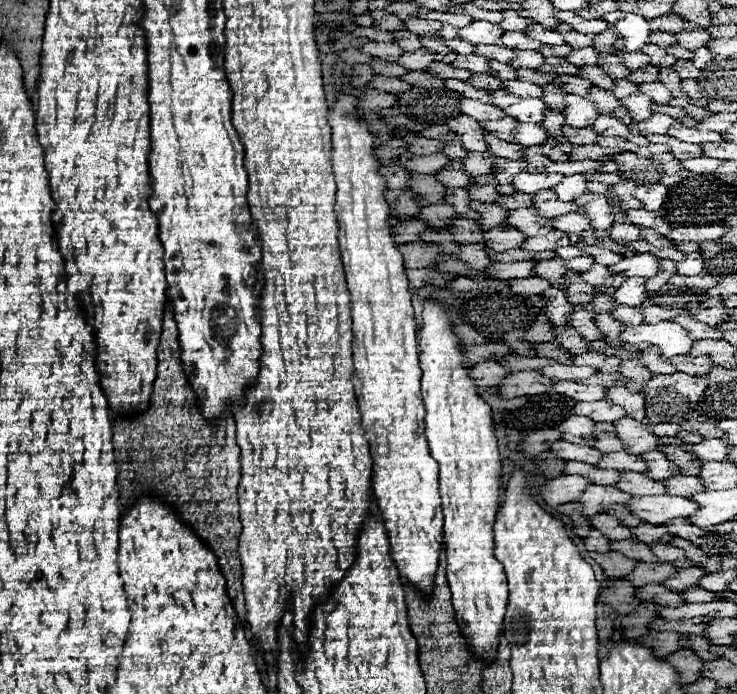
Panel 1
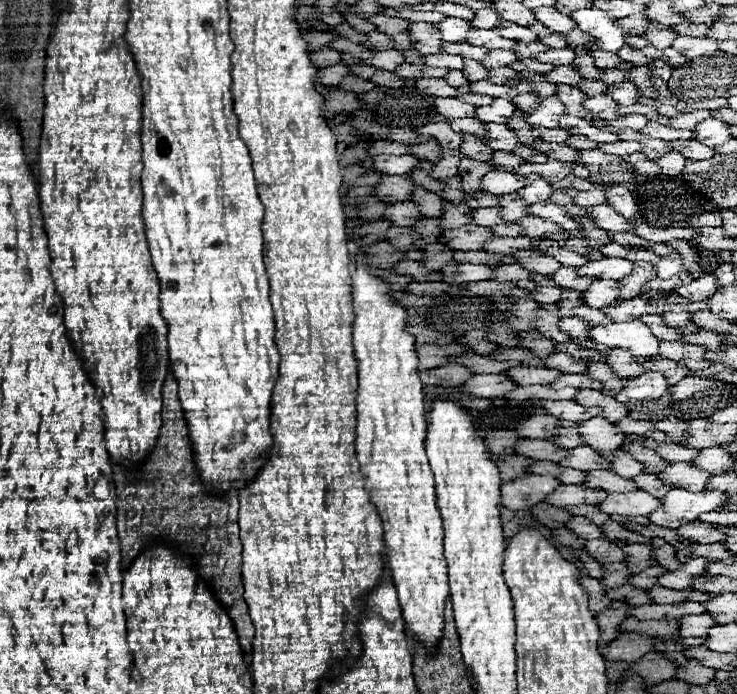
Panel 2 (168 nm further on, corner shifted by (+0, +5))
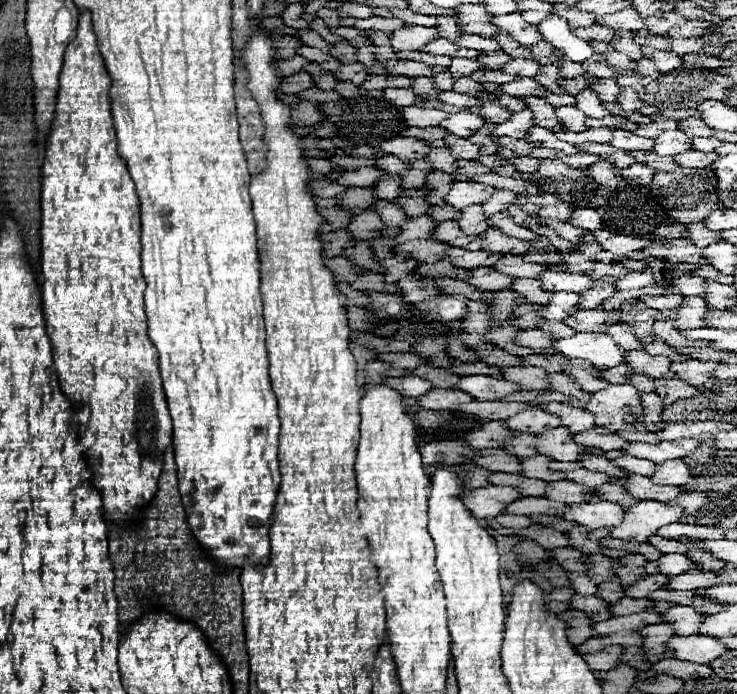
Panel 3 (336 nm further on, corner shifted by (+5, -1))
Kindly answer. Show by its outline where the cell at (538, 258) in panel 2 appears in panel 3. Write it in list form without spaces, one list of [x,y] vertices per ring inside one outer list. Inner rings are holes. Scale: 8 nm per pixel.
[[[478,267],[472,271],[468,281],[482,291],[502,291],[502,289],[508,289],[516,281],[516,277],[504,275],[494,267]]]

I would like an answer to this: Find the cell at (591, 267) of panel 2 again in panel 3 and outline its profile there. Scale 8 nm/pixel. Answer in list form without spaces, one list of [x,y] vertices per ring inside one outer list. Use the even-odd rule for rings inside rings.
[[[550,269],[538,277],[542,281],[542,287],[546,291],[578,291],[584,293],[594,287],[594,279],[586,273],[568,273],[568,271],[558,271]]]

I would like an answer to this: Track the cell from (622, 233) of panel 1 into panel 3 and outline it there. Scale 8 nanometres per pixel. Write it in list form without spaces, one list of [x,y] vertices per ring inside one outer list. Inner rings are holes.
[[[548,227],[548,231],[552,233],[552,239],[550,239],[550,241],[552,241],[552,245],[554,245],[558,251],[574,251],[574,249],[576,249],[576,243],[570,243],[568,239],[562,239],[552,227]]]

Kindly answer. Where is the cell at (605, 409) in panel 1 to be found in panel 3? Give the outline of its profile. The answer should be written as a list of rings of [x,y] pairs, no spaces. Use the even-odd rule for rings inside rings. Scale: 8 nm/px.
[[[530,407],[524,409],[522,413],[510,417],[508,427],[514,431],[524,431],[524,433],[544,433],[546,429],[556,429],[562,425],[560,417],[542,411],[540,407]]]

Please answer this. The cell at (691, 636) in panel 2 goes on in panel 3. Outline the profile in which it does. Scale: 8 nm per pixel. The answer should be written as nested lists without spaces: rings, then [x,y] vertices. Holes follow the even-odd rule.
[[[656,623],[648,625],[638,631],[646,641],[644,641],[644,653],[648,655],[650,663],[658,663],[664,657],[672,657],[672,649],[668,649],[668,641],[672,639],[674,631],[670,623]]]

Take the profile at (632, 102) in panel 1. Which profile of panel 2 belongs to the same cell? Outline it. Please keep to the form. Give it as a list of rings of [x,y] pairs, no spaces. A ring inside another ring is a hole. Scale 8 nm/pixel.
[[[597,95],[597,97],[589,97],[585,107],[589,107],[589,111],[593,113],[595,119],[601,121],[611,121],[617,117],[617,109],[619,105],[615,101],[611,101],[611,97],[607,95]]]

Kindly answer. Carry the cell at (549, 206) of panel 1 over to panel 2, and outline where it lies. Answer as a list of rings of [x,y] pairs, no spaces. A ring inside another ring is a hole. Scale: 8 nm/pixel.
[[[517,193],[499,195],[497,207],[501,207],[501,219],[507,223],[513,223],[513,221],[521,219],[523,215],[527,215],[527,205],[525,205],[525,201],[519,199]]]

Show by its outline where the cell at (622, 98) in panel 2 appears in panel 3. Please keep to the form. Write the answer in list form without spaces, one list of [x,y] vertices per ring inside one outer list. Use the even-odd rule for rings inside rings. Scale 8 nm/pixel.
[[[584,89],[582,93],[576,95],[576,107],[582,109],[588,117],[606,117],[608,109],[600,101],[600,95],[592,89]]]

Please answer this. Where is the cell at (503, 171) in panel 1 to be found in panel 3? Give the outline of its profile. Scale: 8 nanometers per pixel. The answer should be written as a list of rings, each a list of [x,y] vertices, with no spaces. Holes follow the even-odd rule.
[[[432,171],[426,179],[426,187],[432,189],[430,195],[428,195],[428,201],[432,205],[444,205],[444,197],[448,195],[452,183],[454,183],[454,175],[448,175],[448,173],[440,173],[440,171]]]

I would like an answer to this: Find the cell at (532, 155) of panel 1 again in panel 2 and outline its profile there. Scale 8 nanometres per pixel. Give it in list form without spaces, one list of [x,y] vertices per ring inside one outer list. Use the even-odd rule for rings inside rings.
[[[495,151],[493,157],[491,157],[491,165],[495,169],[507,169],[507,171],[511,171],[511,169],[519,167],[521,163],[525,163],[525,161],[515,157],[515,155],[511,155],[511,153],[507,153],[507,151]]]

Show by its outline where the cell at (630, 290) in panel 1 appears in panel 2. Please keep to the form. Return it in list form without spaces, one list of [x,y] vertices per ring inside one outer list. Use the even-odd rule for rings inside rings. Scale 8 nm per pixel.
[[[593,281],[587,291],[581,293],[583,305],[589,305],[593,309],[603,309],[605,305],[611,305],[617,301],[619,283],[617,281]]]

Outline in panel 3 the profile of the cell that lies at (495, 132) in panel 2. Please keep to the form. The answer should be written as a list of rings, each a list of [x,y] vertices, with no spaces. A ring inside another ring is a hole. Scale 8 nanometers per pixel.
[[[448,135],[446,145],[452,149],[456,159],[478,159],[478,157],[482,157],[482,147],[472,143],[468,137]]]

